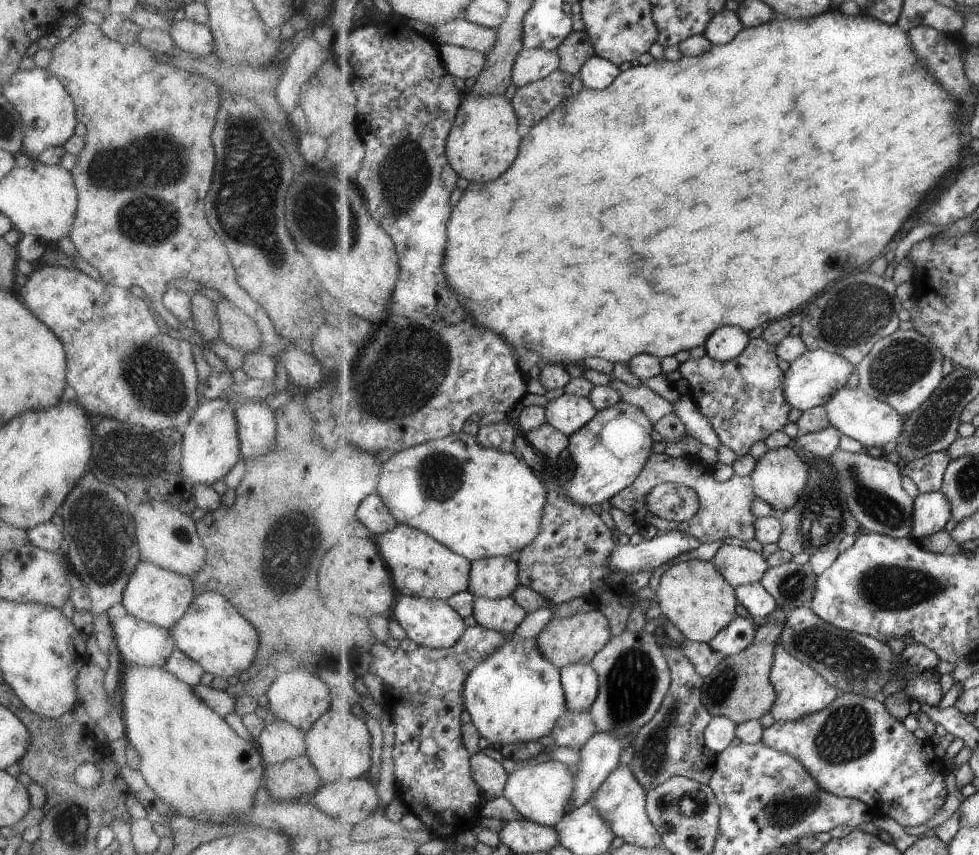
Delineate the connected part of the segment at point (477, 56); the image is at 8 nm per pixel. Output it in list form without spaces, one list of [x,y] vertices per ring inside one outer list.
[[[442,45],[440,50],[446,70],[457,78],[467,80],[467,78],[474,77],[476,79],[486,67],[487,54],[475,49],[457,45]]]

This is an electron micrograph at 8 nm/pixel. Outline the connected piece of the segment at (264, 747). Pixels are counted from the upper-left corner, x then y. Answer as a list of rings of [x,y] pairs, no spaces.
[[[277,718],[262,728],[259,736],[255,738],[255,746],[264,766],[294,759],[303,755],[306,749],[304,733]]]

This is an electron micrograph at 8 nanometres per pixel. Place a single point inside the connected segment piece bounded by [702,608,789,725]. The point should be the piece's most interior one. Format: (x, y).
(740, 687)

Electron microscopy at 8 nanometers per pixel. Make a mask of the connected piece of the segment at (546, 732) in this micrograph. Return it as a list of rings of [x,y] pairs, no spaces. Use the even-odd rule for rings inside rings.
[[[537,636],[522,642],[509,639],[497,652],[481,661],[467,677],[464,688],[466,710],[479,734],[493,744],[497,742],[502,746],[526,743],[550,736],[555,725],[568,711],[566,692],[562,685],[562,671],[542,655],[536,638]]]

